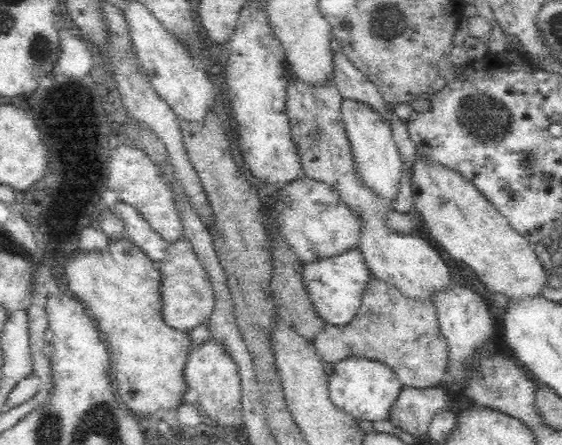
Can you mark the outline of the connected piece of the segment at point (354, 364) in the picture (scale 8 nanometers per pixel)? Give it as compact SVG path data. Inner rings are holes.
M350 354L348 358L334 362L332 374L328 376L328 394L330 394L332 404L338 410L350 414L352 418L366 420L366 422L386 420L390 406L396 402L402 390L404 386L400 384L398 376L390 370L388 364L366 358L366 356L358 356L358 354Z

